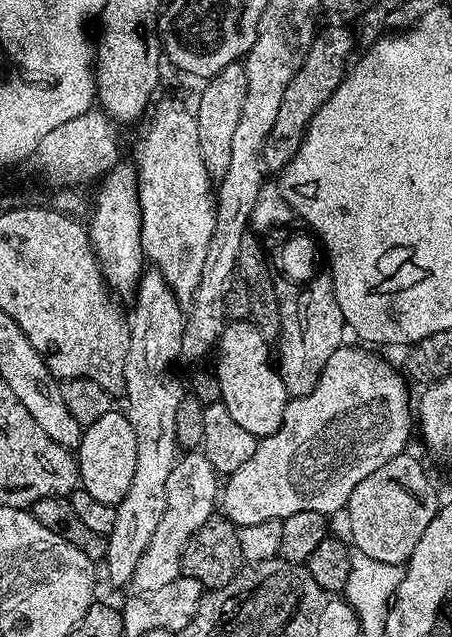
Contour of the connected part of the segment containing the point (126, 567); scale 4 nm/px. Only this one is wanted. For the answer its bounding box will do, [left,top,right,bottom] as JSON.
[106,270,184,585]

